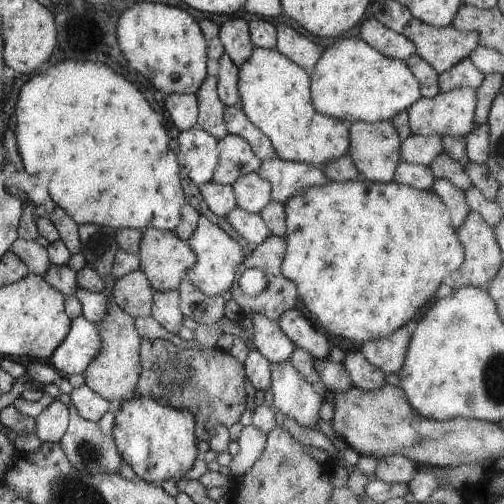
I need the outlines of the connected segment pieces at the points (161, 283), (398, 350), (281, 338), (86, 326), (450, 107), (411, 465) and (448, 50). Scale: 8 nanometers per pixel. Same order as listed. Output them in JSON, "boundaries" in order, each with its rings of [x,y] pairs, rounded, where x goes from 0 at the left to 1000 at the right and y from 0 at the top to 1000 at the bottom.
{"boundaries":[[[[294,450],[284,458],[272,506],[276,508],[276,534],[290,546],[298,567],[308,577],[353,573],[359,556],[369,552],[369,538],[391,520],[391,506],[377,492],[375,478],[361,476],[343,456]]],[[[794,649],[776,665],[724,679],[712,696],[734,722],[758,732],[766,744],[786,742],[804,722],[813,673],[813,659]]],[[[504,621],[496,633],[500,679],[508,694],[538,720],[571,716],[587,694],[587,685],[560,659],[556,643],[524,621]]],[[[159,625],[145,635],[139,667],[123,675],[97,720],[125,746],[161,744],[198,704],[202,673],[192,643]]],[[[935,175],[901,177],[865,185],[859,192],[829,196],[817,212],[808,214],[812,252],[817,264],[833,270],[909,268],[923,272],[944,250],[946,183]]],[[[782,899],[750,915],[742,935],[744,948],[766,960],[810,960],[829,937],[829,923],[804,905]]],[[[821,34],[796,65],[827,89],[827,109],[869,147],[933,111],[952,89],[950,63],[917,62],[897,48],[869,54]]]]}

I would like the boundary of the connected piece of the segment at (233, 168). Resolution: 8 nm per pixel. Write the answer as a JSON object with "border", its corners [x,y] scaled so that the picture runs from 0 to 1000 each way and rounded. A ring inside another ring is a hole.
{"border":[[[452,268],[437,278],[437,323],[425,339],[423,357],[438,367],[460,367],[480,347],[508,343],[520,317],[502,300],[494,280],[478,270]]]}

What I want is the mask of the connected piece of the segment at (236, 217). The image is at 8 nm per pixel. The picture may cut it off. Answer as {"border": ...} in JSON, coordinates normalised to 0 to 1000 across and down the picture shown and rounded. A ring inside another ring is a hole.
{"border":[[[468,409],[448,431],[456,448],[500,490],[524,482],[540,464],[534,446],[520,437],[512,423],[494,423]]]}

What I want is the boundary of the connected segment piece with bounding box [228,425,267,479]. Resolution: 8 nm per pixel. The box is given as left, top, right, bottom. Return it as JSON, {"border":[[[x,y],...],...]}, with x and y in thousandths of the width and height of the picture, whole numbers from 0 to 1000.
{"border":[[[492,843],[480,849],[470,877],[476,893],[462,905],[452,925],[460,950],[480,946],[516,909],[530,879],[530,863],[516,857],[504,843]]]}

